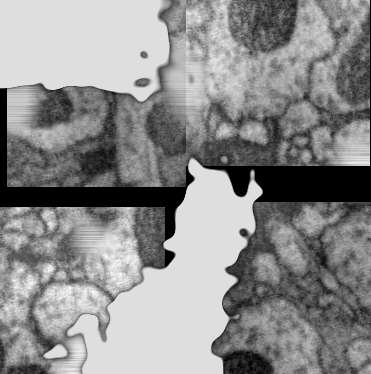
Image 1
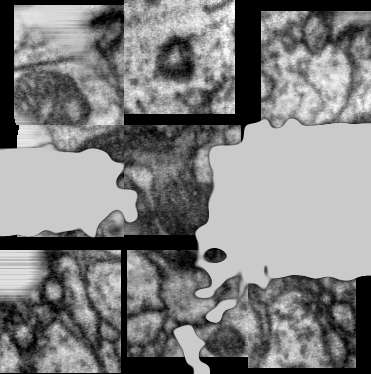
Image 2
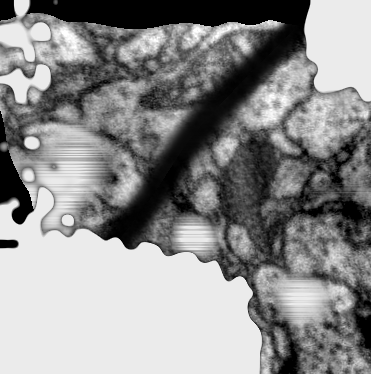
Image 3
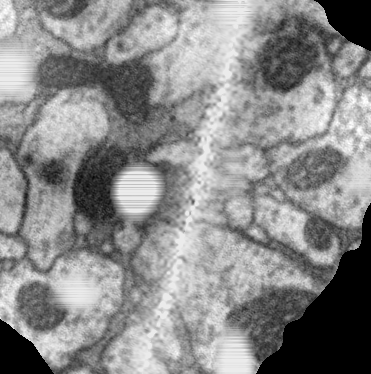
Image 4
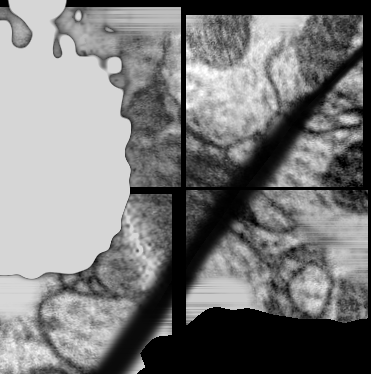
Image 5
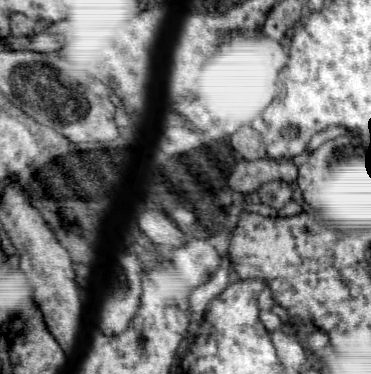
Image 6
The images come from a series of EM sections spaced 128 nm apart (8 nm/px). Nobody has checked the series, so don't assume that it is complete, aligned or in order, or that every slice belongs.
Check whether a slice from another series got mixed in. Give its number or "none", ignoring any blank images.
none

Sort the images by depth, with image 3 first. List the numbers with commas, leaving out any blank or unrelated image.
3, 6, 2, 4, 1, 5

